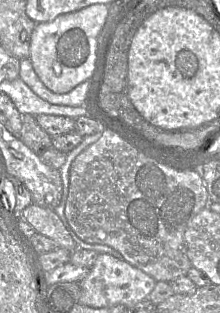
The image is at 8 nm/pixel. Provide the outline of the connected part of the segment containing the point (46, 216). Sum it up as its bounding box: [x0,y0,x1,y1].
[20,204,77,251]

